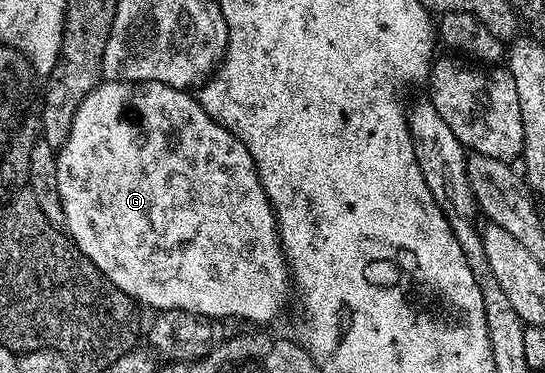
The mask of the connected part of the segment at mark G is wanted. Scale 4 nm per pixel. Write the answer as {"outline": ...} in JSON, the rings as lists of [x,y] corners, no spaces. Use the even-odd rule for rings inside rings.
{"outline":[[[100,80],[93,91],[89,91],[89,95],[85,95],[85,99],[81,103],[81,107],[77,107],[77,115],[73,119],[73,127],[69,131],[69,139],[65,139],[65,143],[57,151],[57,191],[61,191],[61,207],[65,211],[65,233],[71,239],[76,249],[80,249],[89,260],[97,266],[105,275],[105,279],[112,281],[121,291],[125,291],[125,295],[129,295],[140,306],[153,309],[152,311],[162,311],[167,309],[179,309],[181,312],[196,313],[197,316],[205,316],[216,319],[224,319],[223,317],[240,317],[243,321],[256,321],[256,326],[263,327],[266,321],[271,321],[283,308],[287,305],[291,293],[293,297],[293,282],[291,280],[291,270],[287,267],[287,256],[283,253],[283,245],[279,241],[279,228],[275,222],[275,212],[269,203],[269,199],[265,195],[265,187],[259,178],[257,167],[253,163],[253,155],[249,155],[249,151],[245,147],[245,143],[241,143],[241,139],[237,139],[228,129],[221,127],[212,117],[206,113],[199,105],[198,100],[190,92],[174,89],[165,83],[157,83],[156,81],[109,81]]]}

